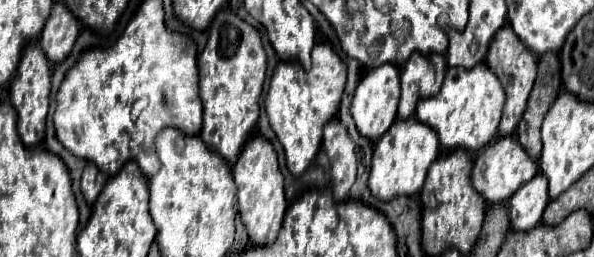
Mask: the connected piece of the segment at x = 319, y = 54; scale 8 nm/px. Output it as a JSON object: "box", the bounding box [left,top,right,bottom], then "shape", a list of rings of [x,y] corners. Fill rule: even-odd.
{"box":[265,44,347,176],"shape":[[[317,44],[311,52],[311,62],[309,72],[301,70],[295,62],[279,62],[265,98],[269,126],[285,148],[287,168],[293,176],[301,176],[319,152],[323,126],[335,118],[347,80],[347,66],[329,44]]]}

